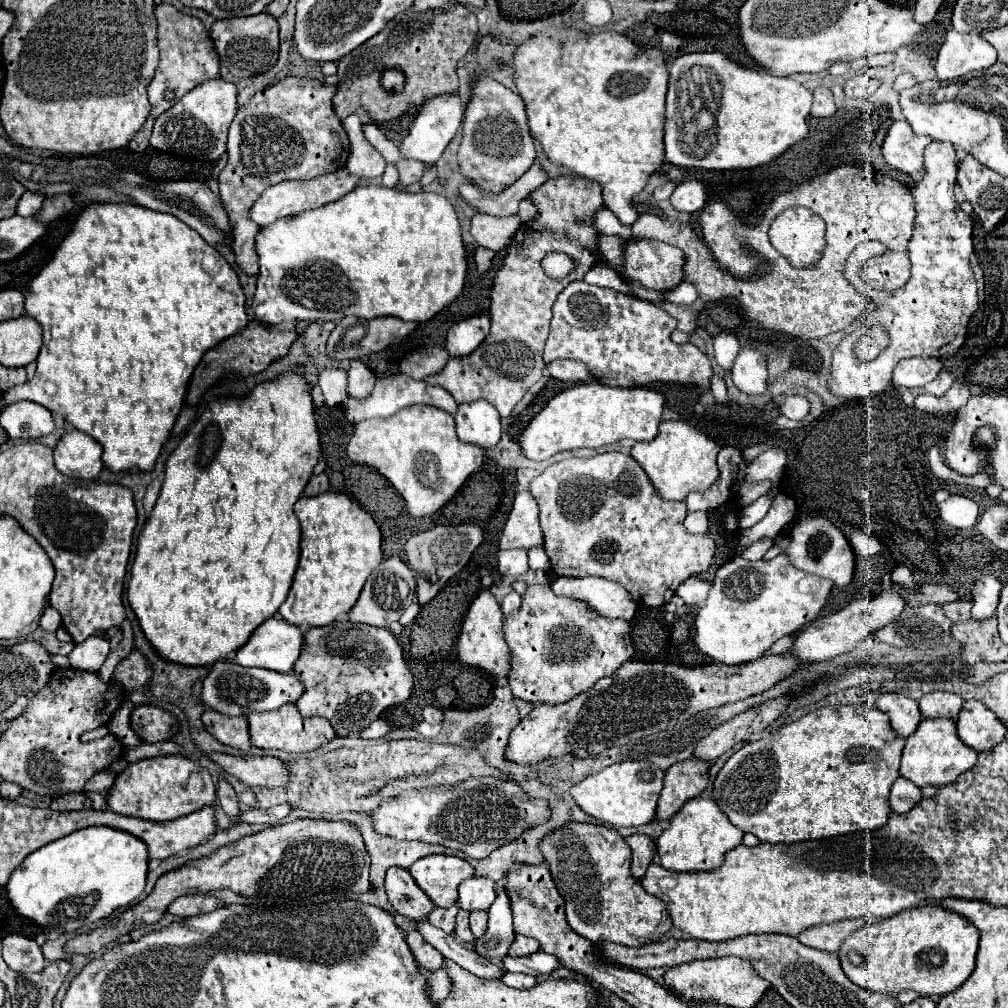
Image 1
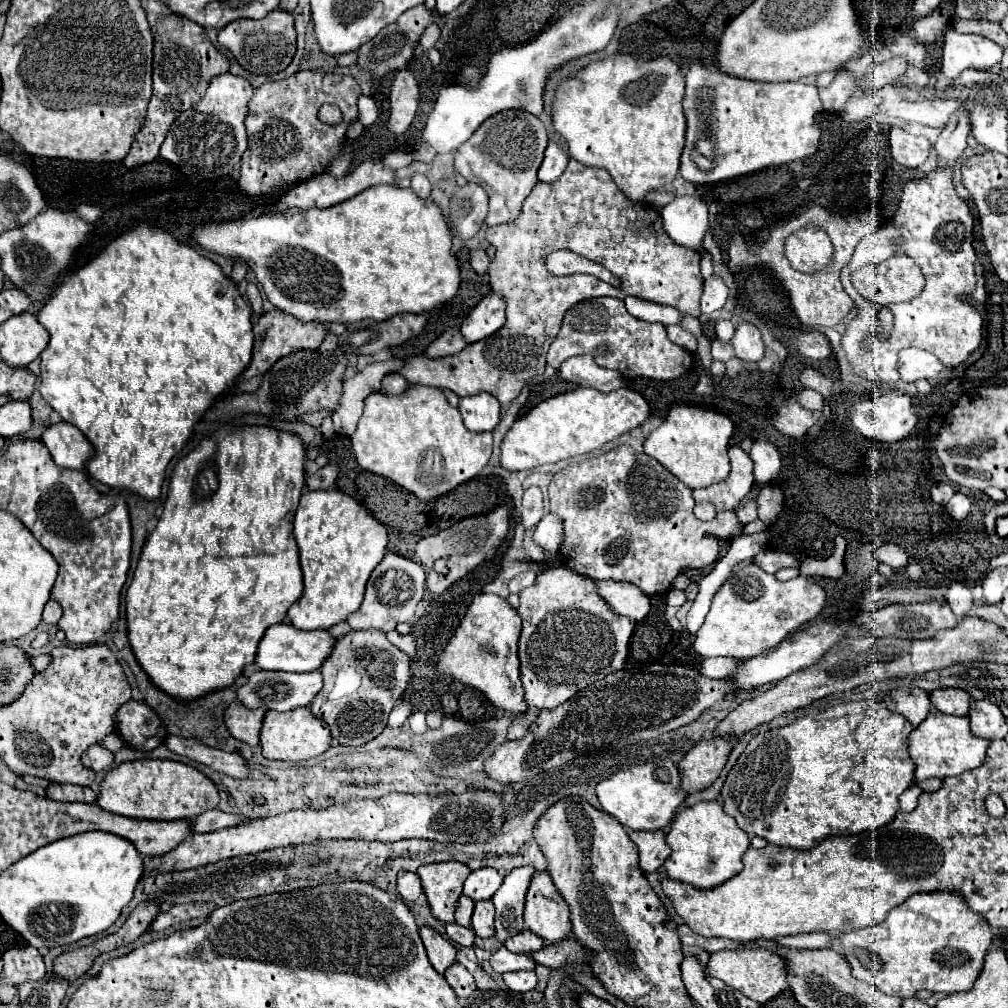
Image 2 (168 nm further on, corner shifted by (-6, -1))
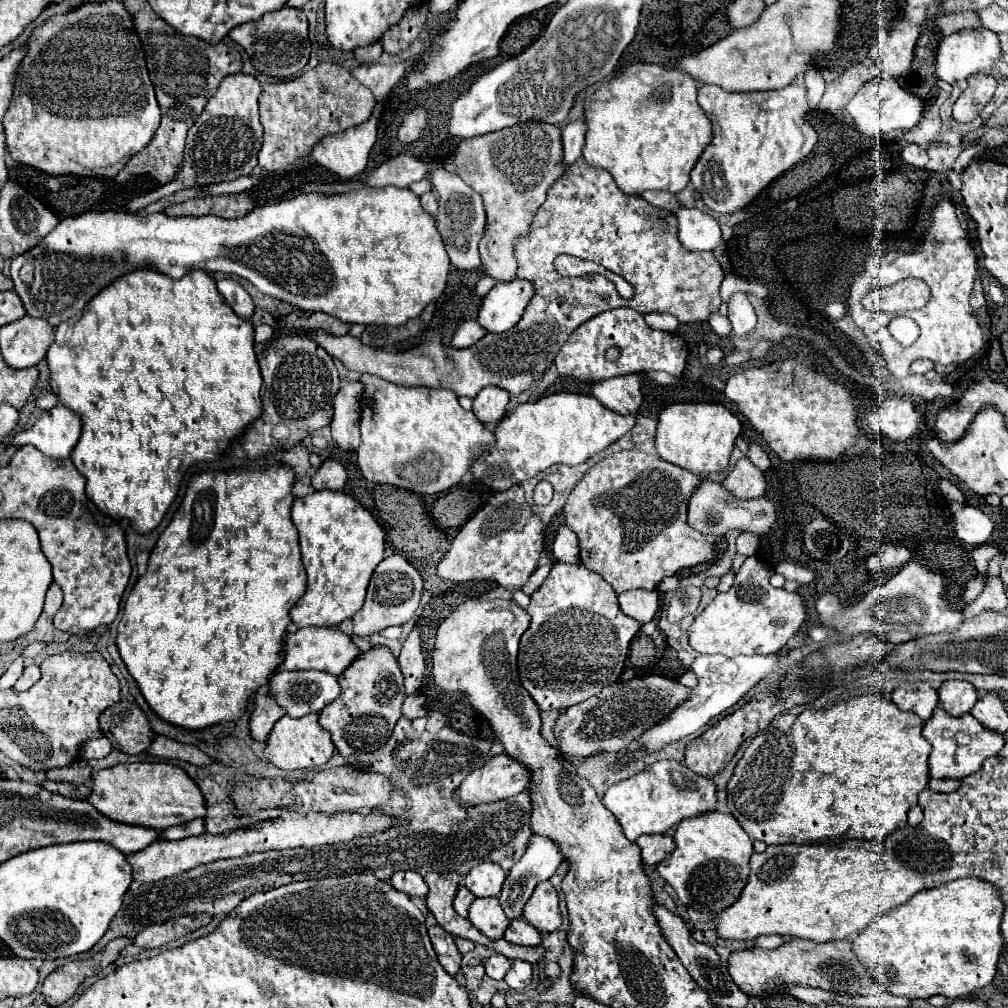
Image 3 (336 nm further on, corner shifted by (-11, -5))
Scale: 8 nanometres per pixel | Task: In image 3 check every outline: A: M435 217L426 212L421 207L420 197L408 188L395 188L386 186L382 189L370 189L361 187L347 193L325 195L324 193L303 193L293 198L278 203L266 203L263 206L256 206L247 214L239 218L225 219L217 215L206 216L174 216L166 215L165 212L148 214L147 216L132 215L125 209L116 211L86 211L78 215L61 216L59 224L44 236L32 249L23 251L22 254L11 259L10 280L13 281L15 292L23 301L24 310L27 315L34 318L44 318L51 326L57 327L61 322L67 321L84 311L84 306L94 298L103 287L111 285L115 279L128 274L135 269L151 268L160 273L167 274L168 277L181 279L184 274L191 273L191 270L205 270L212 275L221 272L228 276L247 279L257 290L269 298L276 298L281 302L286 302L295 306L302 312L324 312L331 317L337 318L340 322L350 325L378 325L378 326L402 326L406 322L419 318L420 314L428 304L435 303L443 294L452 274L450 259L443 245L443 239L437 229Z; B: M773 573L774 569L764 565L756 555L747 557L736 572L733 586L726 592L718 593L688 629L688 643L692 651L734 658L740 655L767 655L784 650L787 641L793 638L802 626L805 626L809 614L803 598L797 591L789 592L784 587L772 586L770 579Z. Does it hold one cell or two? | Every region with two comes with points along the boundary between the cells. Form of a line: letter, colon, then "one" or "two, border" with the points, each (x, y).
A: one
B: one

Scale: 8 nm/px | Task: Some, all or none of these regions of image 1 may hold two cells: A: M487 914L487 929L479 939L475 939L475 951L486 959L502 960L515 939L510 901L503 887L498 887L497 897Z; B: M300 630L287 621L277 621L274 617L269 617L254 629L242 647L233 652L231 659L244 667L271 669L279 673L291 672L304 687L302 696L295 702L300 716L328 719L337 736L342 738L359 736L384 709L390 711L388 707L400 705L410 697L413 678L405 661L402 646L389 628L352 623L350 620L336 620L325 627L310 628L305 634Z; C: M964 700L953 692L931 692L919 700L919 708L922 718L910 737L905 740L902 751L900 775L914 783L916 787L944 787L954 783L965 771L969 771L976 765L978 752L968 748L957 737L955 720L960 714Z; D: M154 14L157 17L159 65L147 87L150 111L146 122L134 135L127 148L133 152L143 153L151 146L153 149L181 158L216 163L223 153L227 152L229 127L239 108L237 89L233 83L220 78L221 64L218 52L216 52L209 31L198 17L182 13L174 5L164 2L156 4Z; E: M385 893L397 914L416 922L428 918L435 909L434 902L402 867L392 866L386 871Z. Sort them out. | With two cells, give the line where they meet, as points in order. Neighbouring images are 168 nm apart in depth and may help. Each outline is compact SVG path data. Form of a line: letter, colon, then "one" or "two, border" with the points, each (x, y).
A: one
B: two, border (304, 634), (300, 652), (294, 661), (292, 671)
C: two, border (923, 718), (948, 716), (954, 720)
D: two, border (219, 78), (204, 80), (188, 90), (162, 112), (153, 121), (148, 140), (149, 145)
E: one

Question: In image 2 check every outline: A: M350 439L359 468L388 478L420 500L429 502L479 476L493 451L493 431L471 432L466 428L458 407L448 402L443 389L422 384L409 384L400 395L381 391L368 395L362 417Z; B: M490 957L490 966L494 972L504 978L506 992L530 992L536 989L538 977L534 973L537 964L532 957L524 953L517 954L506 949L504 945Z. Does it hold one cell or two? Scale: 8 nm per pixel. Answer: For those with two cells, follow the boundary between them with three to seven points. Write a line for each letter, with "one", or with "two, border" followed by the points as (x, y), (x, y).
A: one
B: two, border (533, 970), (518, 969), (505, 971), (501, 974)

